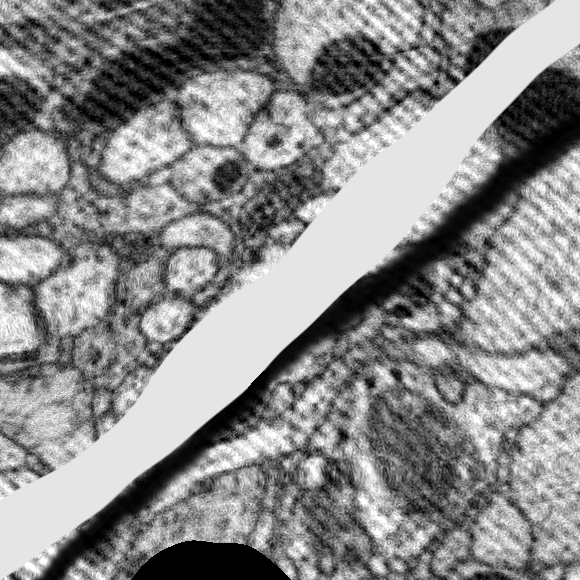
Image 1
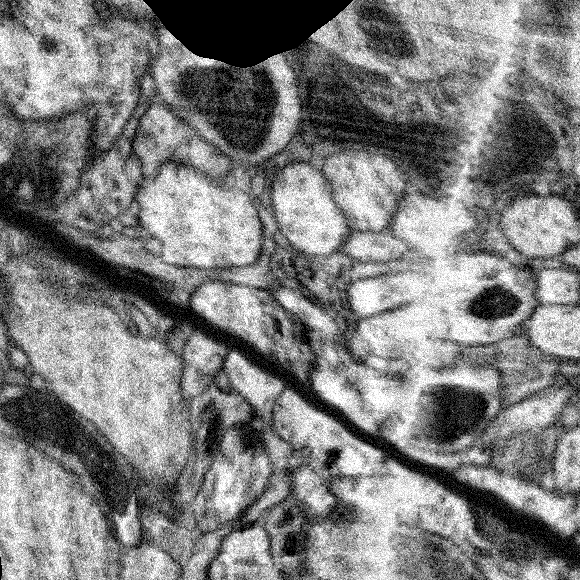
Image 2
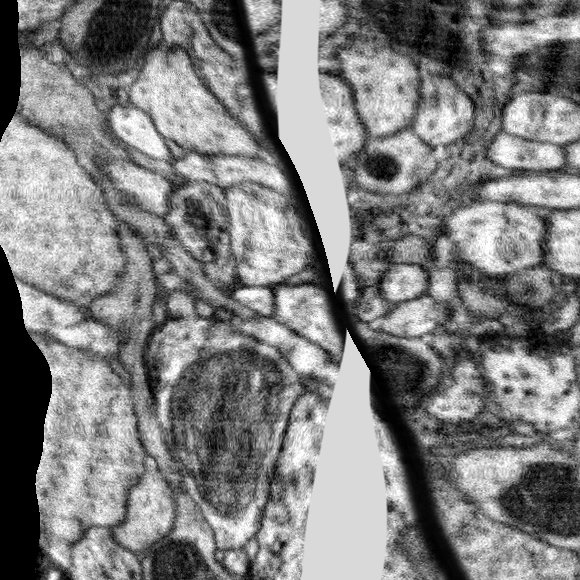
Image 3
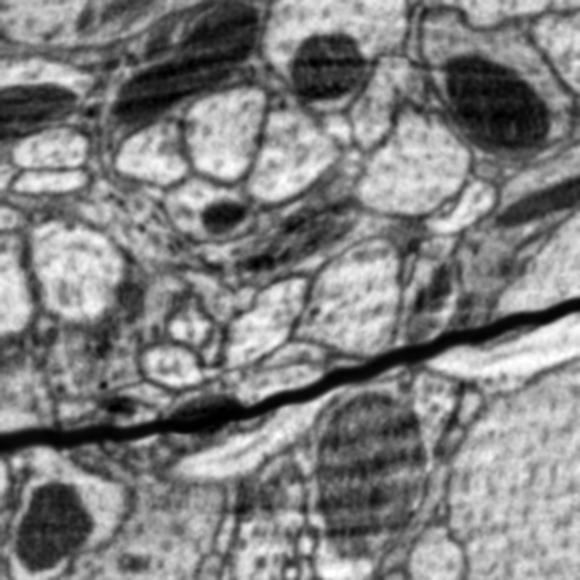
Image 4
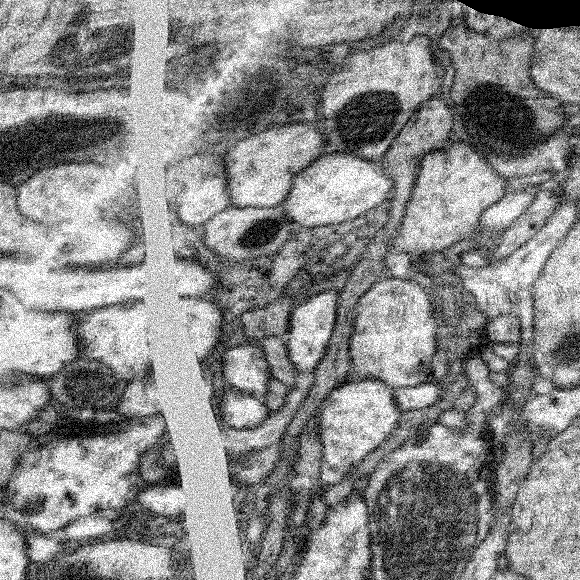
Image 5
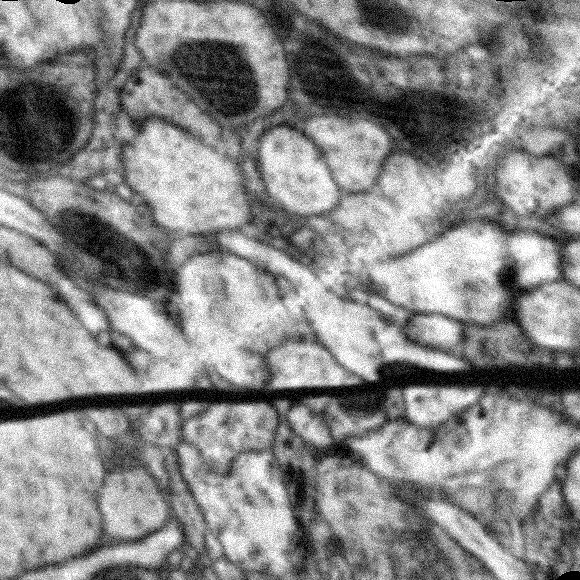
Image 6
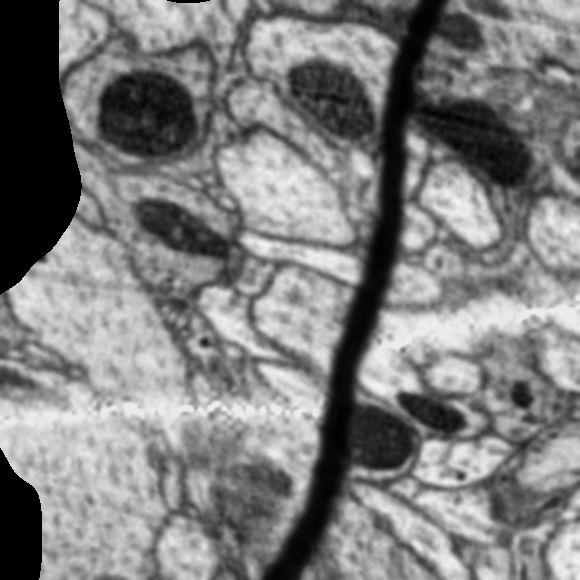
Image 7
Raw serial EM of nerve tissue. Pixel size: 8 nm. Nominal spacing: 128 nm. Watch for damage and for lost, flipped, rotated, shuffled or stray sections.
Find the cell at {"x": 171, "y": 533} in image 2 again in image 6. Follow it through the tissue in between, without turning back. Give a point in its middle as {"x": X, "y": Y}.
{"x": 250, "y": 511}

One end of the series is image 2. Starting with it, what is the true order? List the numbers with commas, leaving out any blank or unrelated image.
2, 6, 7, 1, 4, 3, 5

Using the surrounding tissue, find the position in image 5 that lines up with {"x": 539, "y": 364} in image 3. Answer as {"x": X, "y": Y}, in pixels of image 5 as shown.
{"x": 69, "y": 455}

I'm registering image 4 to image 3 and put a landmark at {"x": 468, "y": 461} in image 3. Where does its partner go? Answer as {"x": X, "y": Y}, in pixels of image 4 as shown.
{"x": 134, "y": 485}

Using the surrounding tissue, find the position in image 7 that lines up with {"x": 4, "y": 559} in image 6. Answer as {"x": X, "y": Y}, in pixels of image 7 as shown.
{"x": 65, "y": 579}

